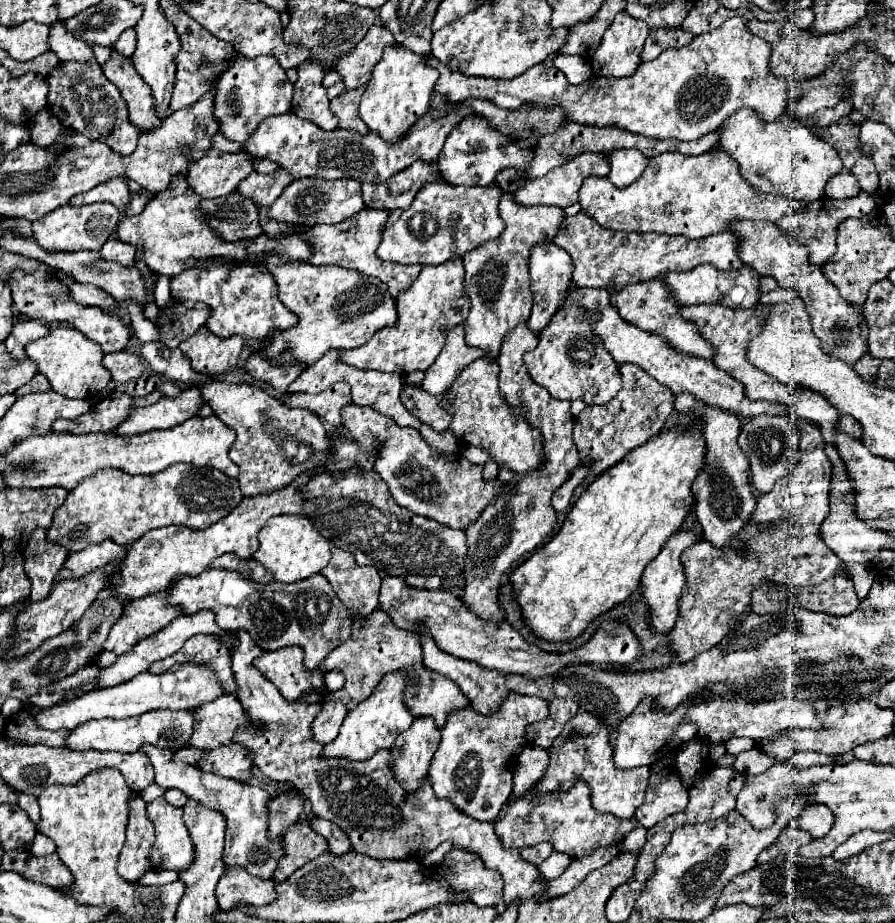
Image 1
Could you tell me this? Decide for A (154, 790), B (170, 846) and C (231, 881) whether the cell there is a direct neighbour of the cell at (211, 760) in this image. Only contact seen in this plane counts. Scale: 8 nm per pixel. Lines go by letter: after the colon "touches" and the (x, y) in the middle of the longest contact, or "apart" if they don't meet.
A: apart
B: apart
C: apart

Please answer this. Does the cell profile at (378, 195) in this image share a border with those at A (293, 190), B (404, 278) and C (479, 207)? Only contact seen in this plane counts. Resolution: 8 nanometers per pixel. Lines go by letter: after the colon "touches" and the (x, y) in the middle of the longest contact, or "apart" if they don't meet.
A: touches (362, 195)
B: touches (377, 208)
C: touches (415, 195)

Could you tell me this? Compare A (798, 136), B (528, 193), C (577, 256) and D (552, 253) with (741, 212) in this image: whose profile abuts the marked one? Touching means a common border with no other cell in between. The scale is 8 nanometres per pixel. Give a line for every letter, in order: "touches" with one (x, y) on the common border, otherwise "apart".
A: touches (751, 184)
B: touches (585, 179)
C: touches (649, 232)
D: apart

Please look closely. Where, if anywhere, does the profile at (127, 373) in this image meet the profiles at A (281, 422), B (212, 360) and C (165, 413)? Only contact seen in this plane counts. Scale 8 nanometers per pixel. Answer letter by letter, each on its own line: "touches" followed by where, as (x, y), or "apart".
A: touches (142, 357)
B: apart
C: apart

